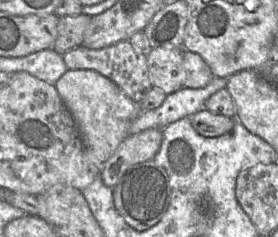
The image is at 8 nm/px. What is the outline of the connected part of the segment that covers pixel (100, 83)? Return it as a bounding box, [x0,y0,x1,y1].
[55,69,142,167]

